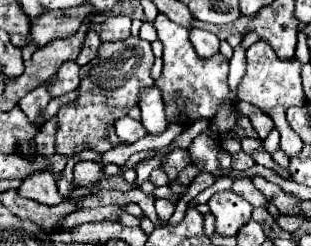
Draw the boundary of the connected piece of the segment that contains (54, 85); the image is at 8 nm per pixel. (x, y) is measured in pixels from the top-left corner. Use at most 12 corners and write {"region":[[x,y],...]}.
{"region":[[63,63],[47,85],[51,97],[79,87],[79,65]]}

